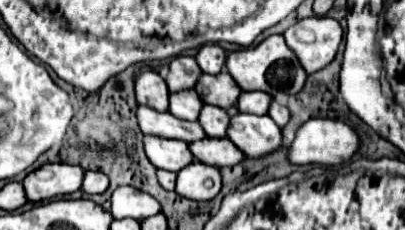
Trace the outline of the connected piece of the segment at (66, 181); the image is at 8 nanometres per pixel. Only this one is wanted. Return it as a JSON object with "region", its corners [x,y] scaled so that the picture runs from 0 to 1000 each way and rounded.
{"region":[[[109,713],[59,774],[59,826],[74,878],[123,870],[198,826],[207,739],[173,713]]]}

